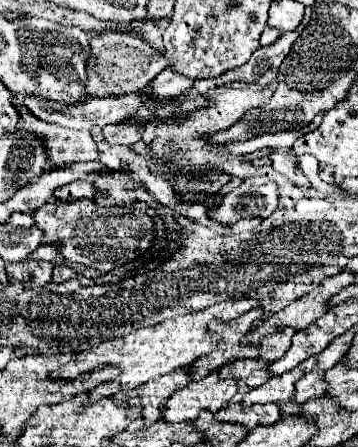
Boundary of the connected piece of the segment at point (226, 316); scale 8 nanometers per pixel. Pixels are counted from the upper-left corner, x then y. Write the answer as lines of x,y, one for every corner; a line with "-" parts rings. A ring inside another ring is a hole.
242,296
238,300
224,300
218,302
214,306
208,306
204,310
198,312
188,312
184,316
178,316
174,320
164,320
156,326
146,326
146,328
136,328
130,334
122,336
122,338
112,338
112,340
104,340
100,346
80,352
76,354
66,366
58,368
52,378
64,378
64,380
72,380
82,372
94,370
98,366
104,364
116,364
120,366
122,374
116,378
118,384
122,384
124,388
136,388
144,382
148,382
150,378
160,378
164,374
170,374
172,370
180,368
180,366
188,366
192,364
196,358
210,354
212,348
218,346
220,342
220,334
210,330
210,322
214,318
222,318
222,320
230,320
236,318
252,308
258,308
258,302
254,302
248,296

